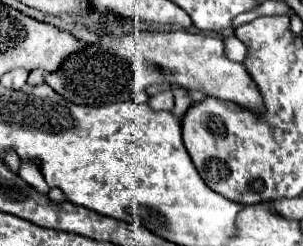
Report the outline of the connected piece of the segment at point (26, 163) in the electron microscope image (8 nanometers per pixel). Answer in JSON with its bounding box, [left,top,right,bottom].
[19,159,49,193]

